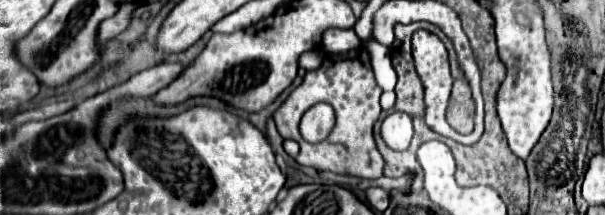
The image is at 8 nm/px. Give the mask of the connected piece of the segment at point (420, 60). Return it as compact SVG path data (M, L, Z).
M416 30L412 34L412 56L418 76L424 84L424 102L432 118L444 118L452 76L448 66L448 52L440 38L428 30Z

